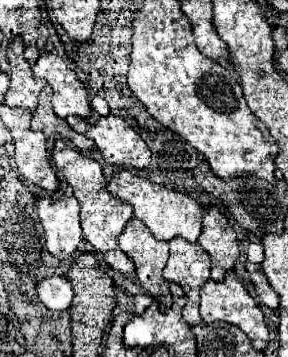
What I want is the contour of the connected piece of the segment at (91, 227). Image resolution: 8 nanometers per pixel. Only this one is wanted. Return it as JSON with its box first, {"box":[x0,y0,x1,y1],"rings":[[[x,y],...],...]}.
{"box":[52,140,134,274],"rings":[[[56,140],[54,150],[52,150],[52,160],[54,160],[56,168],[64,174],[68,184],[74,188],[74,196],[80,202],[80,220],[82,220],[84,238],[96,248],[96,252],[102,254],[102,258],[114,270],[118,270],[122,274],[132,274],[134,262],[118,246],[118,236],[122,234],[128,220],[132,218],[130,204],[126,204],[126,200],[122,200],[118,196],[110,196],[110,192],[106,188],[108,182],[102,174],[102,166],[96,160],[92,160],[92,158],[80,154],[80,152],[76,152],[74,148],[70,148],[64,140]]]}

